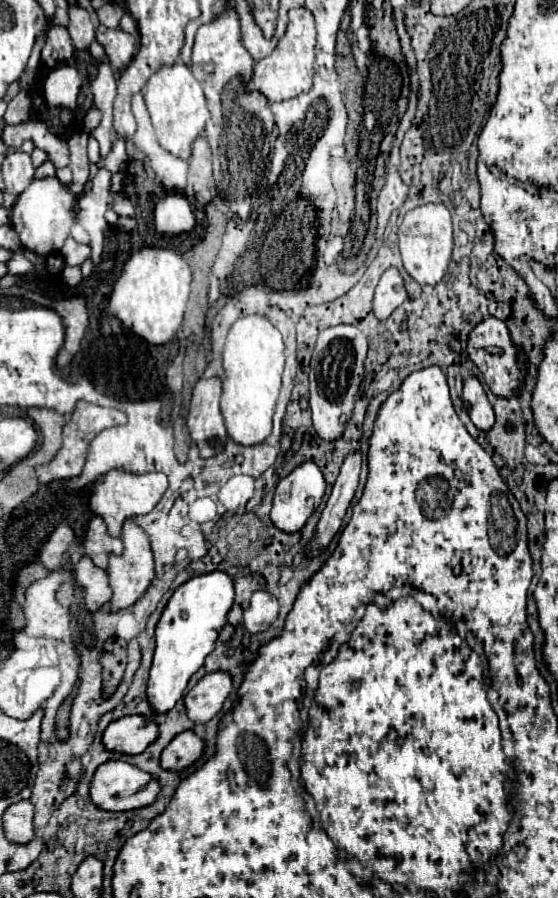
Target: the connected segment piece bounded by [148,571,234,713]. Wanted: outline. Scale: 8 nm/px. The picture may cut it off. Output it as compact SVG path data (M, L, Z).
M224 571L196 575L174 591L156 625L156 651L148 681L148 701L156 713L172 709L182 699L190 677L202 667L206 655L214 651L214 641L222 625L226 625L232 605L234 579Z

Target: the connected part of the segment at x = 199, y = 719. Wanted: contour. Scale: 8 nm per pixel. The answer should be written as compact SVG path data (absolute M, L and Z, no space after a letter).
M226 671L206 673L184 697L188 717L194 723L208 723L232 691L232 677Z

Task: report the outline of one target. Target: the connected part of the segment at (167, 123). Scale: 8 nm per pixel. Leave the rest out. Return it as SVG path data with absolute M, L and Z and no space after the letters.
M182 61L174 63L172 67L162 67L148 79L148 83L138 93L142 93L144 105L148 107L160 145L180 159L190 159L192 141L196 137L206 139L206 121L210 119L210 111L208 113L206 99L204 99L204 89L198 85L190 67L186 67Z

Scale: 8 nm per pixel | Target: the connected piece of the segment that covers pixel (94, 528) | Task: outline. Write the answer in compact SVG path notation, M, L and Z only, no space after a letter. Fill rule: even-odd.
M94 517L86 531L84 551L94 561L96 567L108 569L108 557L112 553L122 553L122 539L110 537L106 533L106 523L100 517Z

